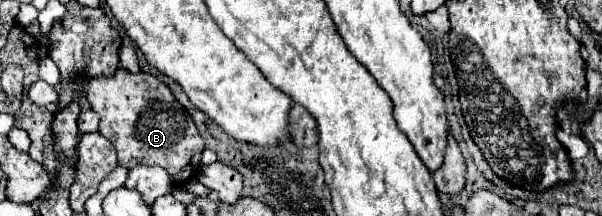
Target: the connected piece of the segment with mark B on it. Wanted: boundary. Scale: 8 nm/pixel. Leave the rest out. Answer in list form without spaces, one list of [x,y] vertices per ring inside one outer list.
[[[116,70],[114,76],[90,78],[84,92],[90,108],[100,114],[100,134],[108,138],[124,168],[140,164],[162,166],[176,186],[190,180],[200,168],[204,140],[186,108],[172,96],[170,88],[146,72]]]

